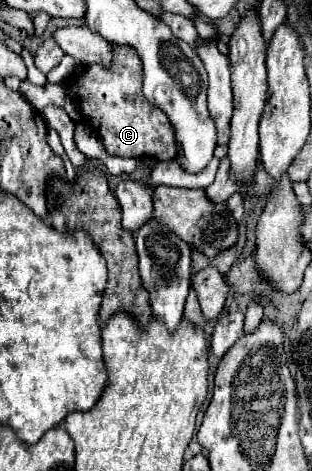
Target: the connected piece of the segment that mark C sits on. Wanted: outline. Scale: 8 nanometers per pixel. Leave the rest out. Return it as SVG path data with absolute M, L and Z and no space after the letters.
M113 43L111 45L111 51L113 51L113 59L111 59L111 65L85 65L81 67L71 79L63 81L63 85L51 85L51 83L45 83L41 87L33 85L29 79L25 79L19 87L19 93L27 99L27 103L31 103L31 107L35 107L37 111L43 111L47 105L65 105L65 99L71 99L77 107L79 107L79 113L81 113L81 119L87 117L87 113L91 115L99 115L99 121L95 125L97 129L97 135L105 147L105 151L109 155L115 155L115 157L149 157L149 159L157 159L157 161L171 161L177 157L179 153L179 143L177 143L177 137L175 137L175 129L169 121L169 117L159 111L159 107L153 107L153 103L149 103L141 91L143 87L143 63L137 55L137 51L129 45L117 45Z

